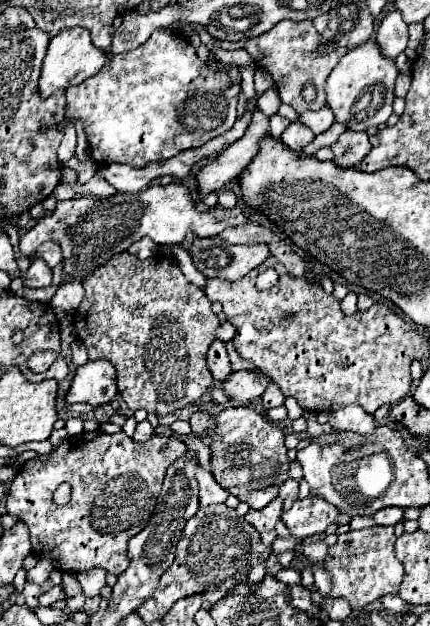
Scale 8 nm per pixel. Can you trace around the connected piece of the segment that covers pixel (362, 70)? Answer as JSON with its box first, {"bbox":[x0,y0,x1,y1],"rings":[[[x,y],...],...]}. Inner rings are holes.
{"bbox":[326,40,398,132],"rings":[[[368,40],[364,46],[356,46],[348,50],[348,54],[340,60],[340,64],[328,76],[326,106],[336,116],[336,122],[346,124],[354,132],[384,124],[392,114],[396,76],[398,76],[398,70],[394,66],[394,60],[382,58],[376,42]],[[354,106],[356,106],[356,116],[354,116]]]}

